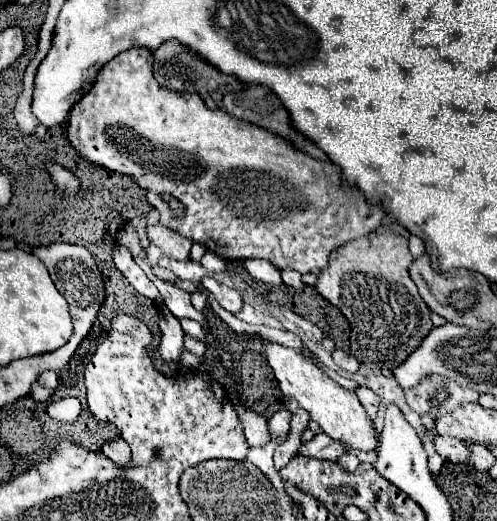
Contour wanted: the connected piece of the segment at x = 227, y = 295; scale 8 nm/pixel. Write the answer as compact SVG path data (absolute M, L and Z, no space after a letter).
M206 276L206 278L202 280L202 286L216 298L216 302L218 302L224 310L228 310L228 312L234 314L234 312L238 312L238 310L242 308L242 298L240 298L240 294L238 294L236 290L232 290L232 288L220 284L220 282L216 282L212 276Z

